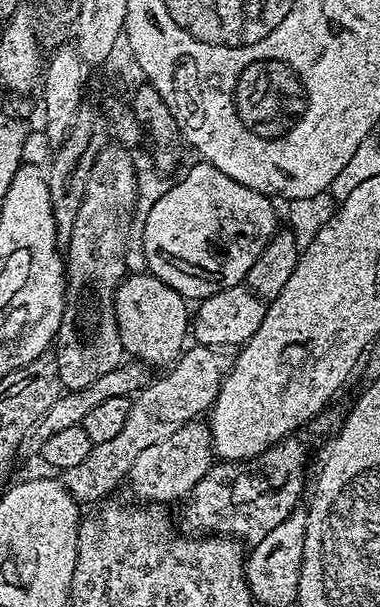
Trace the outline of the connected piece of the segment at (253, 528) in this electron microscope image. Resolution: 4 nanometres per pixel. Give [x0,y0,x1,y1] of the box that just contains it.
[181,435,308,546]

